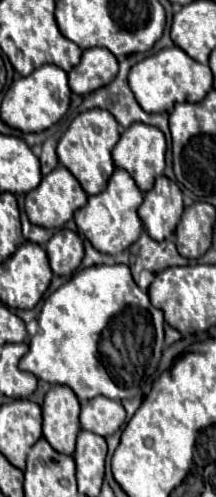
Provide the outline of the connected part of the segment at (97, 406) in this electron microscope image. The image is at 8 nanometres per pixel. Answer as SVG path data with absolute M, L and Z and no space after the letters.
M98 395L96 399L82 405L80 425L86 431L92 431L100 437L114 435L126 421L126 411L118 401Z

